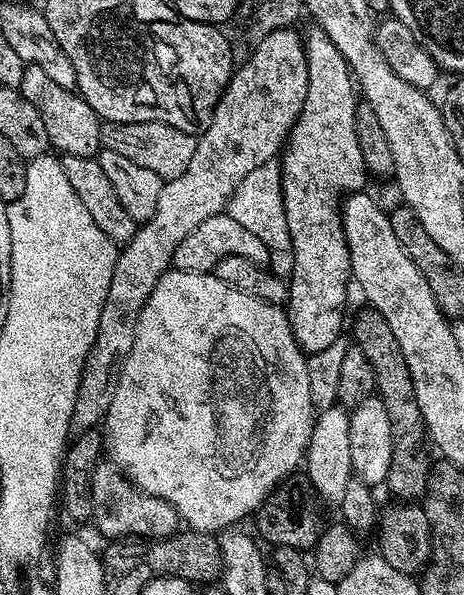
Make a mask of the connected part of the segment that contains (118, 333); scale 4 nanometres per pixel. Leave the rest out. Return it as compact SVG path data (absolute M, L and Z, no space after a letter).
M292 26L275 28L270 34L262 37L255 45L256 49L253 50L252 57L241 68L239 65L233 71L230 82L226 86L226 90L222 94L222 98L210 118L210 126L204 132L199 133L196 141L196 149L194 150L194 158L190 158L190 166L185 172L178 174L178 178L164 181L162 190L158 194L158 202L156 203L154 214L149 220L143 221L137 227L136 233L130 238L130 242L119 249L116 257L116 265L114 266L114 278L110 278L110 290L106 294L106 302L102 302L102 314L98 318L98 334L94 334L94 346L90 346L90 354L86 354L84 365L82 366L82 378L78 382L78 398L74 402L74 414L72 415L71 431L73 433L79 434L81 432L93 431L103 421L104 415L110 410L110 402L114 398L114 388L118 382L118 378L122 374L122 366L134 346L136 327L138 326L138 318L142 314L142 306L146 306L146 298L150 298L154 286L158 286L158 282L164 277L165 272L169 271L170 265L172 264L172 255L178 250L182 238L186 238L186 234L191 234L198 226L202 226L202 222L206 222L206 218L214 218L215 216L221 215L228 207L228 199L232 197L234 190L242 182L242 178L246 178L246 174L250 174L250 170L258 170L258 166L262 166L262 162L276 160L281 155L287 136L292 131L293 125L296 124L296 119L300 117L300 111L306 102L306 90L308 89L308 59L306 58L306 50L304 49L304 40L302 39L301 33L299 36L294 29L288 27Z

